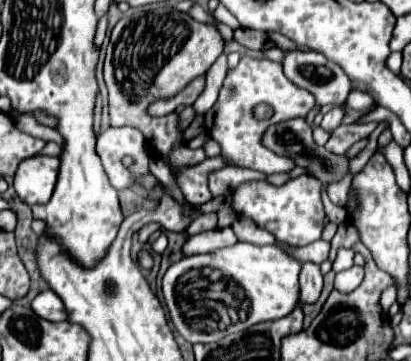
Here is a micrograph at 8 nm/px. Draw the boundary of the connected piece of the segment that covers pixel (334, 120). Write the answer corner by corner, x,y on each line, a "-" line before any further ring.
333,108
323,116
321,126
326,128
329,134
332,134
332,132
341,124
343,116
344,113
340,108

